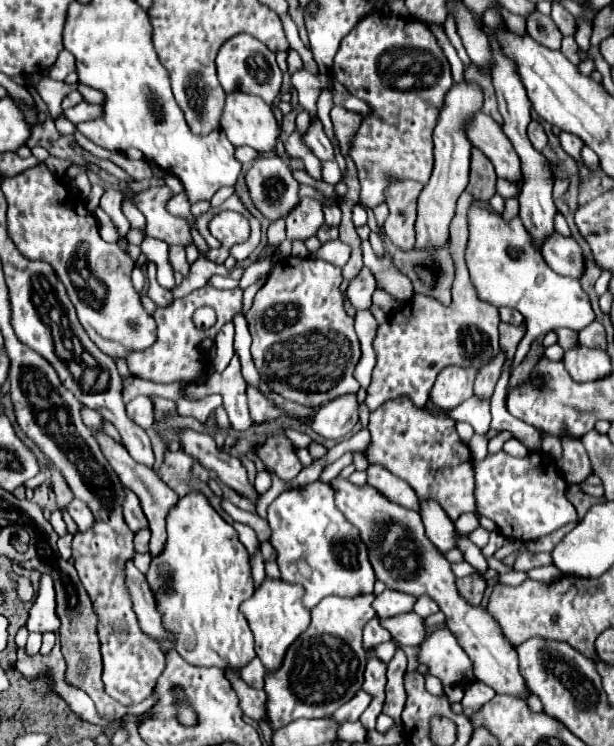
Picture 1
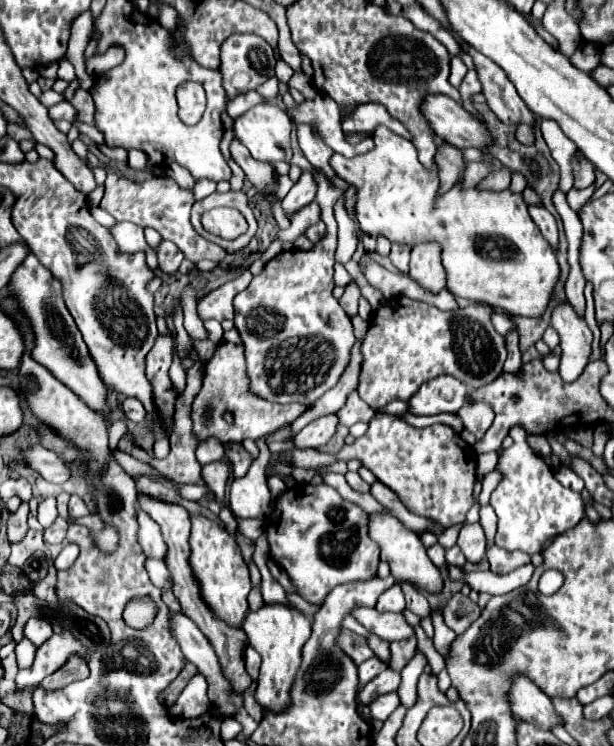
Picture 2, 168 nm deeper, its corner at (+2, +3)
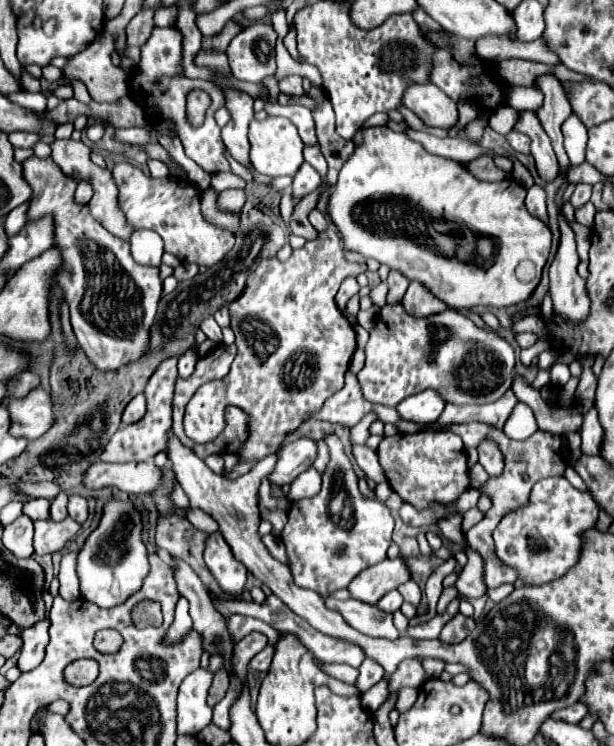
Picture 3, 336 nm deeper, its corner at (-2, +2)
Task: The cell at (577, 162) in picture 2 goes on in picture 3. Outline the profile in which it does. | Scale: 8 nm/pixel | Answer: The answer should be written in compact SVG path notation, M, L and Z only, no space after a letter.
M577 185L569 203L573 205L573 209L579 209L589 201L589 197L591 197L591 185Z

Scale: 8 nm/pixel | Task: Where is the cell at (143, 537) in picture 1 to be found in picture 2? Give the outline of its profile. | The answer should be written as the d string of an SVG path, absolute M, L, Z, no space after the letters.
M147 558L145 562L147 566L147 574L151 578L151 582L161 588L161 590L171 590L171 582L169 582L169 574L163 562L155 562L155 558Z

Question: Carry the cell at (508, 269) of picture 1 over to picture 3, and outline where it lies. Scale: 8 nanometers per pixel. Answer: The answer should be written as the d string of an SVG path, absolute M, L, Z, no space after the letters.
M381 125L381 127L369 127L365 131L365 137L363 137L361 145L355 147L353 155L341 167L339 179L337 179L331 195L329 195L327 217L335 223L345 251L355 251L355 253L363 255L365 259L375 259L375 261L387 265L391 271L403 273L409 281L423 283L437 299L441 299L451 309L471 309L471 307L477 307L477 305L483 305L483 307L509 307L509 305L517 305L517 303L525 301L533 293L533 289L537 287L537 283L541 279L541 269L547 263L549 249L551 249L551 231L549 231L549 227L541 219L535 219L533 215L529 215L529 211L523 207L523 199L525 199L525 187L519 185L515 179L505 177L503 181L497 181L497 183L479 181L461 163L449 161L445 157L431 155L431 153L425 151L425 147L421 143L413 141L405 133L395 133L389 127Z

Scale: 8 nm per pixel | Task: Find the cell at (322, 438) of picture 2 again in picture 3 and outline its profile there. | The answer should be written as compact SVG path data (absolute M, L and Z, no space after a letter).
M297 439L291 443L285 443L277 453L275 469L269 473L271 485L283 487L289 485L299 473L307 471L317 457L317 447L311 439Z

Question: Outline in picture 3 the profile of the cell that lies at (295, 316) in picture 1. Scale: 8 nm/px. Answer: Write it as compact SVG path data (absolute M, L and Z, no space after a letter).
M327 229L319 233L317 239L307 241L301 249L293 249L291 257L283 263L277 257L263 259L259 267L249 275L243 293L229 303L231 329L235 333L237 355L231 365L229 375L217 383L205 383L193 395L185 411L185 433L197 441L207 443L215 439L225 425L221 425L221 415L227 405L235 405L247 415L247 443L239 447L239 463L259 461L271 453L277 453L285 437L297 431L305 421L309 421L325 399L343 389L343 377L349 369L351 355L355 351L355 329L343 311L335 303L339 285L347 277L357 277L365 271L363 263L351 263L343 257L341 241L335 231Z

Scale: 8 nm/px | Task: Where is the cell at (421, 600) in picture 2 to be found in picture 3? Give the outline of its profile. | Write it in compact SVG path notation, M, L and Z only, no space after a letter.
M407 581L407 583L399 585L397 591L403 595L405 601L409 601L413 605L419 605L421 603L421 589L419 589L419 585L415 581Z

